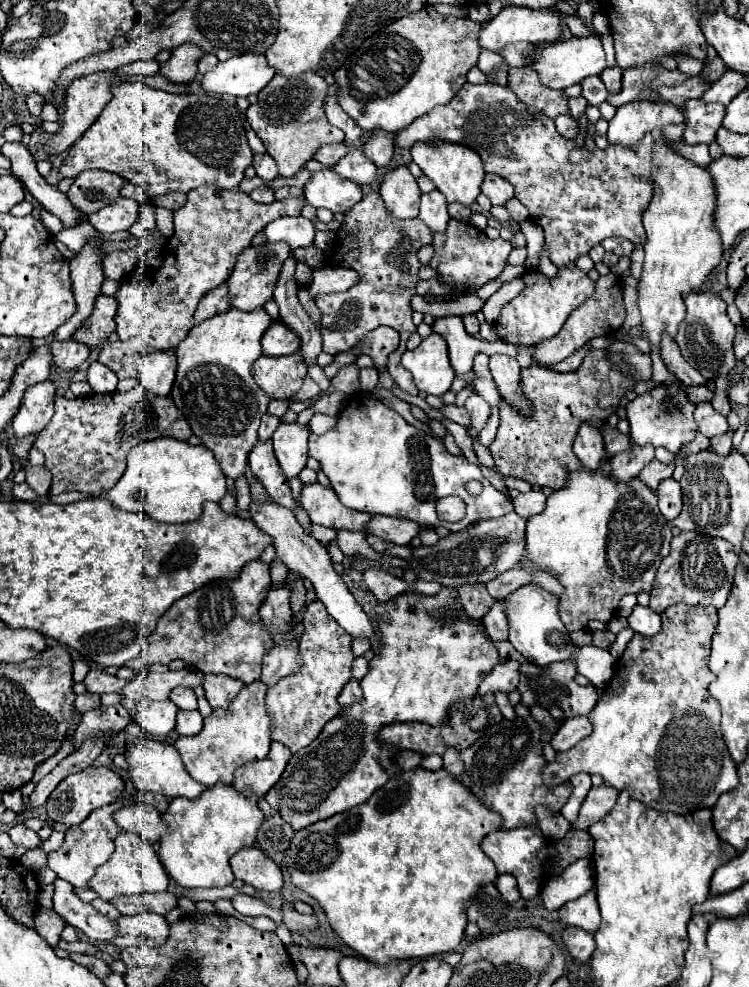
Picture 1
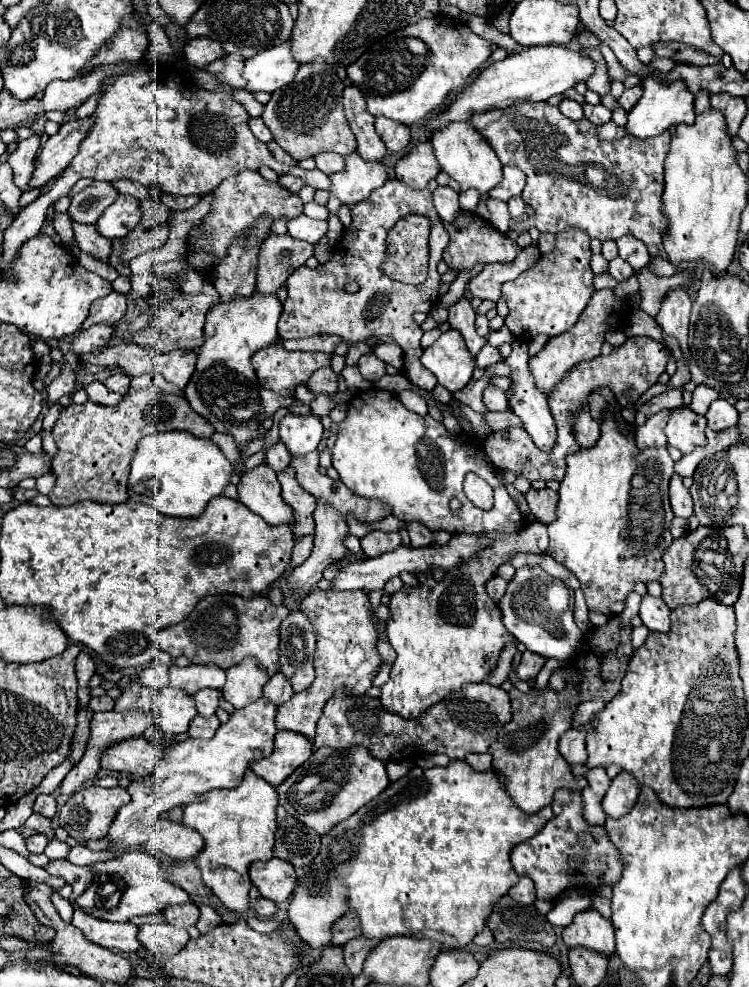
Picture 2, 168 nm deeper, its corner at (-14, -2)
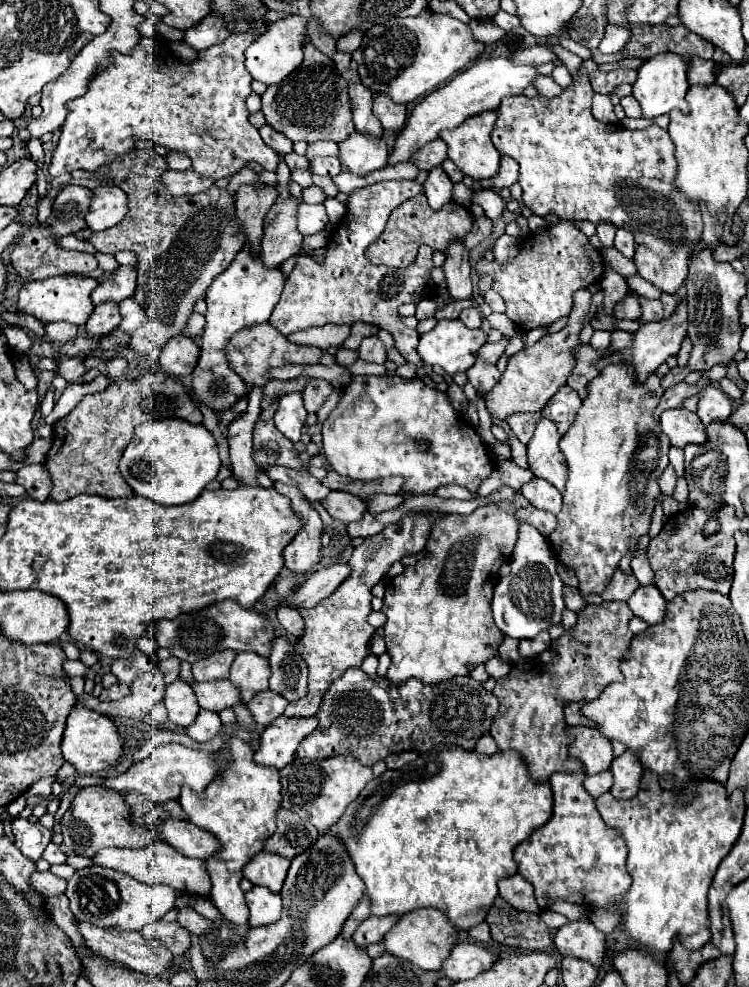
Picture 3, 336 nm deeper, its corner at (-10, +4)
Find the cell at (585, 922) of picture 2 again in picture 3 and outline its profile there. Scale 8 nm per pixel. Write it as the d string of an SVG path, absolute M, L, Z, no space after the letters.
M584 917L580 921L562 925L554 935L554 943L560 955L578 957L600 967L606 947L606 935L596 929L588 917Z

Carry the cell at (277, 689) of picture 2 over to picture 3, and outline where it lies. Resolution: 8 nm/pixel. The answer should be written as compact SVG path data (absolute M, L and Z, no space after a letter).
M262 691L258 695L254 695L254 699L248 703L248 709L254 717L254 721L258 725L268 725L270 721L274 721L276 717L282 715L282 711L286 709L288 701L282 699L282 695L278 695L276 691Z

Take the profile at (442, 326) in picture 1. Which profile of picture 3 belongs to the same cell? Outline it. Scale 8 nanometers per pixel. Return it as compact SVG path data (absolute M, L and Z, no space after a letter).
M456 241L448 251L446 251L446 263L444 263L444 273L446 273L446 283L448 283L448 293L454 301L470 299L472 297L472 281L470 281L470 263L468 263L468 251L464 249L462 241Z

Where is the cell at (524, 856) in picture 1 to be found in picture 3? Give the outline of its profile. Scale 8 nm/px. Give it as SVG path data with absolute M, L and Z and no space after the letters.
M554 773L550 777L550 787L554 795L552 819L542 829L536 829L522 845L514 849L514 861L518 863L518 873L534 885L534 895L542 909L558 899L594 907L608 907L610 903L620 905L622 895L630 887L630 875L626 871L628 849L622 843L618 831L614 831L602 821L600 813L596 811L594 797L588 795L588 791L582 787L582 781L584 773Z

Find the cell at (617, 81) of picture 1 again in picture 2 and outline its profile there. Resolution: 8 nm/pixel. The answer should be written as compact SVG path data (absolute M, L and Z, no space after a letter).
M636 85L636 87L632 87L632 89L626 89L626 91L622 93L622 97L618 99L618 103L620 103L620 107L622 107L624 111L630 111L630 109L636 105L636 101L640 99L640 95L642 95L642 89L640 89L640 85Z

